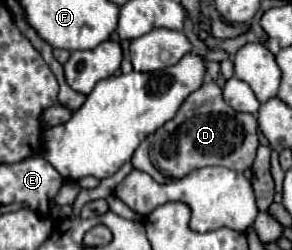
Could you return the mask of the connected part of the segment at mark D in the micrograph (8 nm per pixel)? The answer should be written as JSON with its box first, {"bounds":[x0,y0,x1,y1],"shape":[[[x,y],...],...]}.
{"bounds":[151,80,259,178],"shape":[[[205,80],[201,88],[189,94],[177,116],[165,122],[151,140],[151,162],[167,178],[185,178],[191,170],[221,164],[225,168],[245,172],[255,160],[259,140],[253,114],[231,110],[221,96],[221,88],[213,80]]]}

